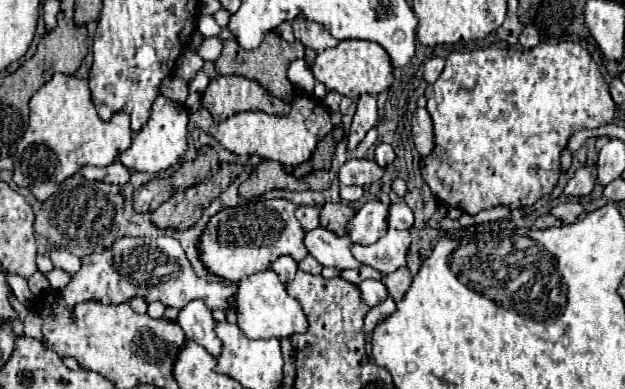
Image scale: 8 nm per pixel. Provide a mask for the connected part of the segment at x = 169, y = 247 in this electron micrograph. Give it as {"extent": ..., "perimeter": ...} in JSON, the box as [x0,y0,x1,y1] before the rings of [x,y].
{"extent":[61,237,237,309],"perimeter":[[[123,237],[115,241],[113,247],[103,253],[93,253],[83,257],[81,269],[71,277],[71,283],[61,291],[67,307],[75,307],[77,303],[99,299],[103,305],[111,303],[127,303],[133,297],[145,297],[151,301],[161,301],[167,307],[185,307],[189,301],[201,299],[211,309],[235,309],[235,293],[237,283],[217,281],[209,283],[203,277],[197,277],[191,261],[187,259],[181,243],[173,237]]]}

